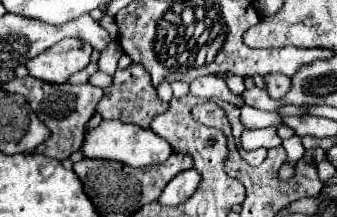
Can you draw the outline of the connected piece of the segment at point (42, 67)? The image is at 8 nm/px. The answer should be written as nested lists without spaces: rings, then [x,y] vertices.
[[[67,38],[41,52],[25,66],[31,76],[49,82],[49,84],[65,84],[71,74],[87,68],[91,62],[93,48],[87,42],[79,42],[77,38]]]

